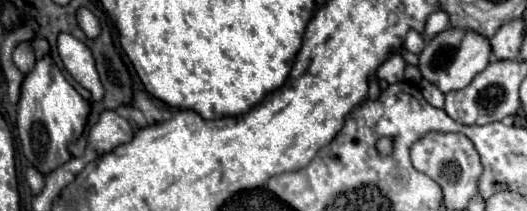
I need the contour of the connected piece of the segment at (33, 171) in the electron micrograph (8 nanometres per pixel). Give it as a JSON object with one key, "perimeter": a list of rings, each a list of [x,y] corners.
{"perimeter":[[[27,168],[27,184],[31,186],[31,190],[33,190],[33,194],[39,194],[41,192],[41,188],[43,188],[43,174],[37,170],[37,168]]]}

